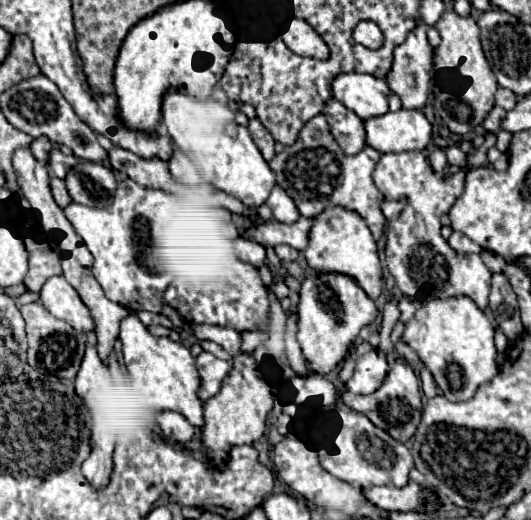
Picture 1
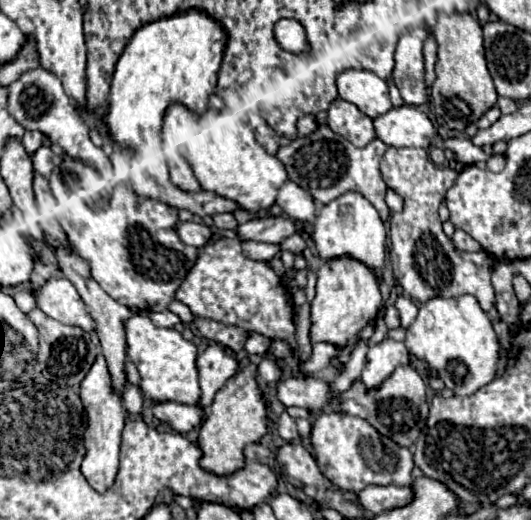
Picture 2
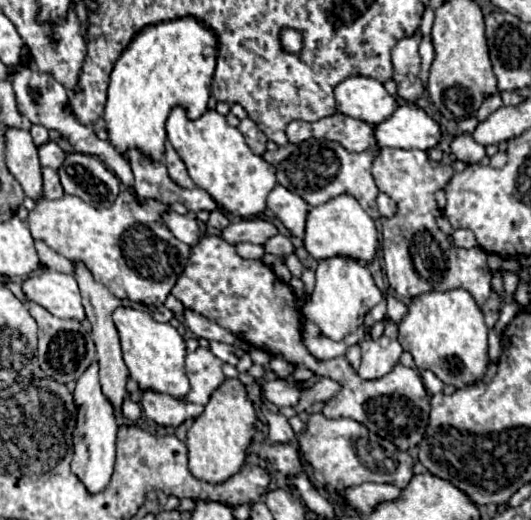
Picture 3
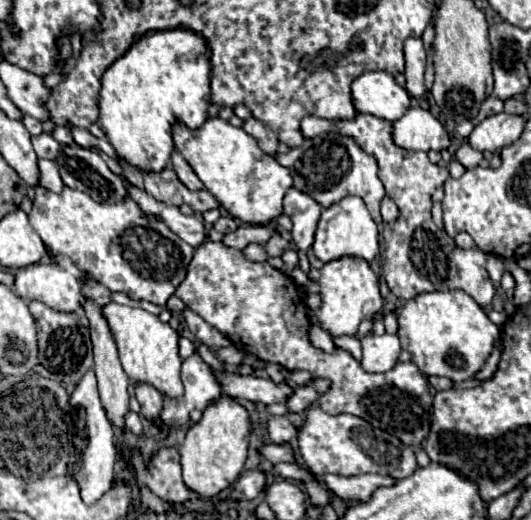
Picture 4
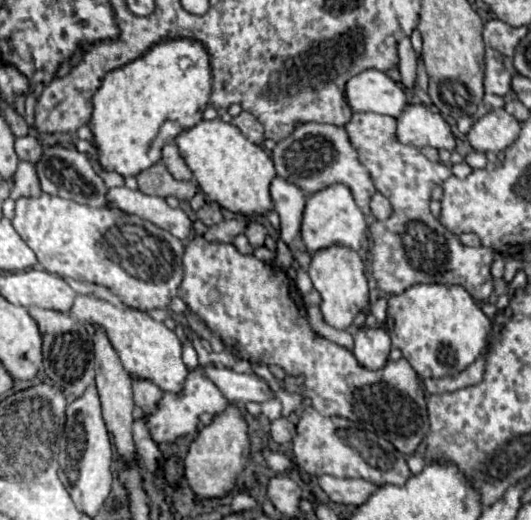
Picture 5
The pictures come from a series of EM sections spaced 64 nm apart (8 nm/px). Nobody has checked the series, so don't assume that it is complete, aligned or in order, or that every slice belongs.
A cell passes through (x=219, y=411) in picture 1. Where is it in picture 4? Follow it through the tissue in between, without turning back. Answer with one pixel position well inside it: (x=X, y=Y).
(x=213, y=452)

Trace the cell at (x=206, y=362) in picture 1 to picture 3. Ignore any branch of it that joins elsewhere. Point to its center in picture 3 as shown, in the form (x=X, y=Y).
(x=205, y=372)

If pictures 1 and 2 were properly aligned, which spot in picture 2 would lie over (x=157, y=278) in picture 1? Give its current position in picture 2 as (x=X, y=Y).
(x=163, y=282)

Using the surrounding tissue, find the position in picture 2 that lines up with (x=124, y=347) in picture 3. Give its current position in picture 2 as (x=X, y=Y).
(x=130, y=351)

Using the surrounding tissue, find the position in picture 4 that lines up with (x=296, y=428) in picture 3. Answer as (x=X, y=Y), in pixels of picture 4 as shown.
(x=297, y=424)

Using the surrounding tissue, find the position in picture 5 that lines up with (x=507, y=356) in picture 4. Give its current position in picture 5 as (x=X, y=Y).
(x=499, y=356)

